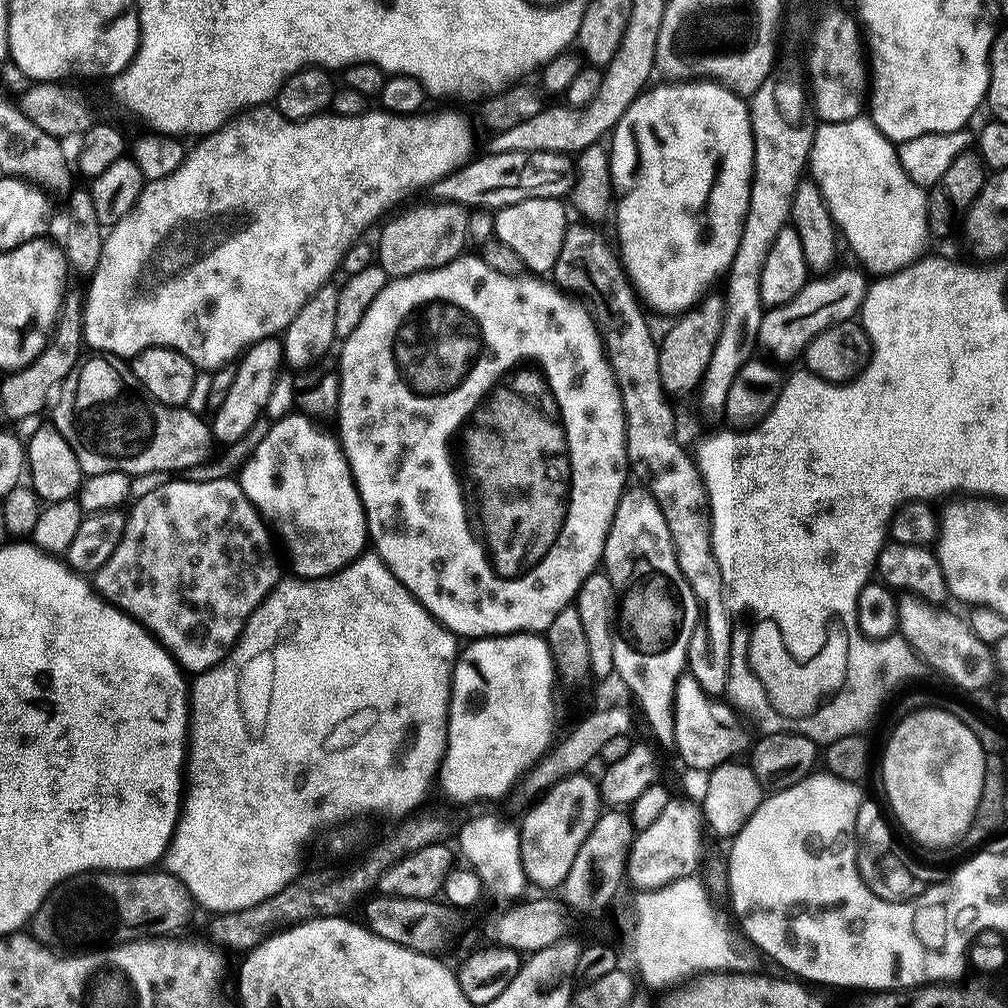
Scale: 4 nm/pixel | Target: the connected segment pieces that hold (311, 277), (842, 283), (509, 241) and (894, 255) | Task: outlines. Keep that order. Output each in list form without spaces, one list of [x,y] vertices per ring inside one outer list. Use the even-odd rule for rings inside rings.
[[[261,106],[241,112],[197,144],[200,145],[193,152],[191,149],[187,153],[182,166],[174,174],[161,180],[147,181],[136,205],[117,224],[111,225],[110,231],[104,236],[101,260],[88,280],[88,296],[86,292],[86,299],[82,304],[83,343],[87,347],[89,344],[96,348],[92,350],[97,353],[107,354],[112,358],[131,358],[147,348],[162,346],[178,350],[201,369],[215,370],[235,361],[249,346],[284,332],[295,315],[302,310],[303,304],[333,279],[332,275],[340,268],[344,249],[349,248],[363,233],[360,232],[363,228],[368,227],[394,204],[402,203],[411,192],[424,187],[427,189],[438,183],[443,176],[448,176],[461,167],[469,159],[472,136],[468,133],[467,124],[456,112],[424,117],[424,114],[396,116],[392,112],[369,110],[354,118],[321,114],[311,116],[308,120],[287,120],[275,107]]]
[[[859,267],[838,268],[819,278],[809,279],[802,291],[790,298],[790,302],[768,308],[759,317],[758,344],[761,349],[765,348],[769,352],[765,352],[769,357],[777,361],[792,360],[795,356],[797,359],[803,353],[804,347],[815,336],[822,334],[822,330],[840,324],[843,320],[853,319],[861,311],[870,285],[869,277]]]
[[[551,195],[535,196],[522,202],[514,202],[510,206],[499,209],[495,213],[495,239],[502,241],[518,258],[522,258],[525,269],[532,274],[544,274],[556,264],[556,259],[563,253],[565,232],[570,225],[570,218],[564,213],[562,205]]]
[[[857,118],[837,124],[821,123],[817,127],[815,138],[812,139],[810,172],[823,192],[836,228],[842,233],[843,239],[844,236],[848,239],[853,254],[861,260],[859,263],[869,273],[894,273],[925,255],[924,247],[930,241],[928,198],[925,189],[911,181],[900,164],[897,145],[887,140],[871,119]]]

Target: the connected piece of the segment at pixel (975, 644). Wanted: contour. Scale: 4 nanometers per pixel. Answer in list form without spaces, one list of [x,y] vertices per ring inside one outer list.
[[[901,595],[898,600],[898,632],[904,641],[936,672],[941,672],[957,689],[965,688],[976,692],[984,688],[992,679],[997,679],[996,663],[989,645],[983,644],[974,634],[963,615],[955,616],[952,612],[943,612],[943,607],[929,604],[918,596]]]

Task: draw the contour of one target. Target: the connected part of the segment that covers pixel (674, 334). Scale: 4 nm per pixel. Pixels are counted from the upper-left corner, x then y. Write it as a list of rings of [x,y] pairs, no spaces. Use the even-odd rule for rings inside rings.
[[[705,295],[699,304],[683,313],[677,319],[680,321],[665,334],[664,340],[662,336],[659,341],[658,374],[662,378],[662,386],[665,392],[673,397],[680,396],[683,392],[692,390],[694,392],[701,385],[706,370],[710,366],[714,346],[722,334],[726,309],[725,297],[723,295],[712,295]]]

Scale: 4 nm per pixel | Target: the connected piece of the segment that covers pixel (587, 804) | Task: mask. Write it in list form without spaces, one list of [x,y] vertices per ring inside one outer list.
[[[573,774],[556,781],[518,824],[520,853],[525,877],[540,888],[559,889],[574,858],[594,830],[602,813],[600,785],[588,774]]]

